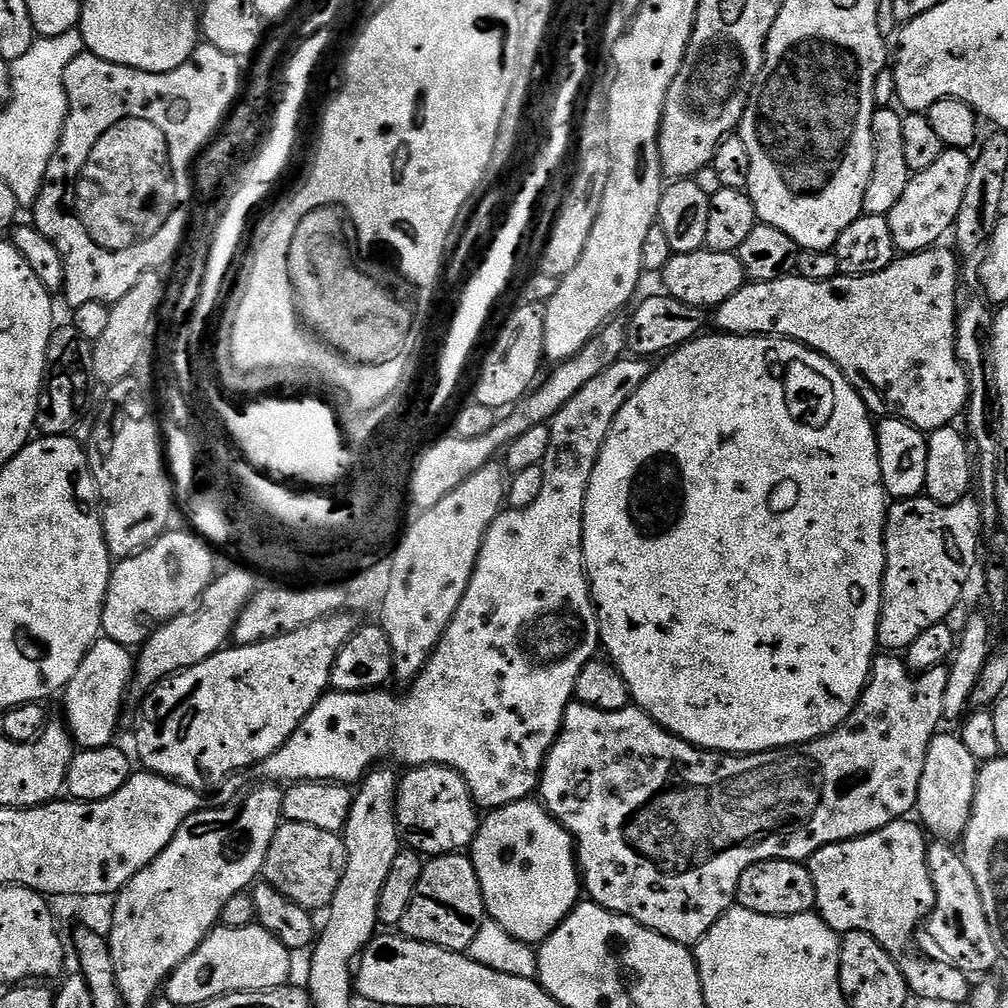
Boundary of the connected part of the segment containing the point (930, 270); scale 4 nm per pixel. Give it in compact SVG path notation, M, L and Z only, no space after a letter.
M944 246L929 248L927 252L913 252L901 255L886 270L869 276L845 276L843 274L826 282L814 282L795 274L783 276L781 280L770 282L748 282L737 290L726 302L722 302L715 309L716 324L721 333L729 336L782 336L785 340L797 340L808 348L813 348L818 354L825 356L845 378L854 386L854 390L864 400L869 413L876 418L891 418L905 420L907 424L914 425L925 434L930 434L939 428L949 427L956 415L963 413L968 407L968 376L956 353L956 318L958 315L958 299L956 300L956 287L960 284L960 268L956 265L958 256L955 251L947 252Z

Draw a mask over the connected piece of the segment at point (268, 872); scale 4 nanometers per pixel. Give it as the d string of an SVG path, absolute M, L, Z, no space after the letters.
M284 822L274 834L274 842L270 842L262 876L267 883L286 894L286 898L298 902L303 908L324 910L331 905L338 882L342 882L347 861L348 851L337 833L318 830L318 826Z

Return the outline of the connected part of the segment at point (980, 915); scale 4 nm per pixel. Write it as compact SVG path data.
M932 842L928 845L928 870L932 873L936 905L926 921L928 936L936 943L936 948L947 963L953 964L966 974L988 972L995 964L1001 963L1000 951L990 934L990 922L986 918L986 906L982 906L982 894L974 883L974 874L966 866L963 855L956 852L951 843Z

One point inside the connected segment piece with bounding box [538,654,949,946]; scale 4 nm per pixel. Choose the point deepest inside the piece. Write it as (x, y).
(663, 830)

